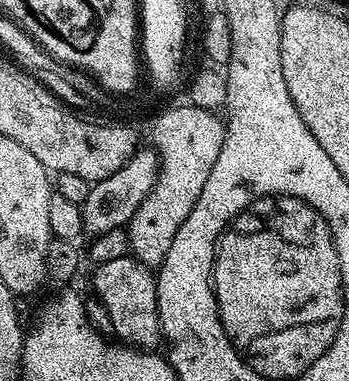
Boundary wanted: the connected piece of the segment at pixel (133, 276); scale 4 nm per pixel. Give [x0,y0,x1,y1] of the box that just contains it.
[94,256,161,352]

